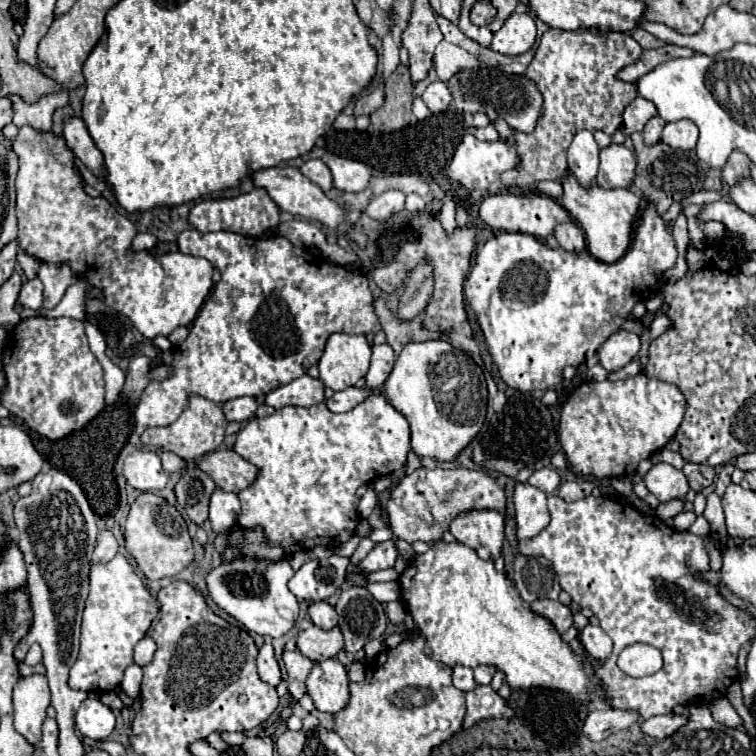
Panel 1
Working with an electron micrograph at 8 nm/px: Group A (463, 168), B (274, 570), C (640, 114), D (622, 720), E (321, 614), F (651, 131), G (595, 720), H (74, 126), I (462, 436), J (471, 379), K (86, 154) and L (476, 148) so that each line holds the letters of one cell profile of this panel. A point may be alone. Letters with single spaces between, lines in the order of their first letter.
A L
B
C
D G
E
F
H K
I J

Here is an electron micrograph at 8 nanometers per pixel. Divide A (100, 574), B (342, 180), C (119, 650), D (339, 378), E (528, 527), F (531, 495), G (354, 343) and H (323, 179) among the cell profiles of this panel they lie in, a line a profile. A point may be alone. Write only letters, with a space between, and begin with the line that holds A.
A C
B
D G
E F
H

